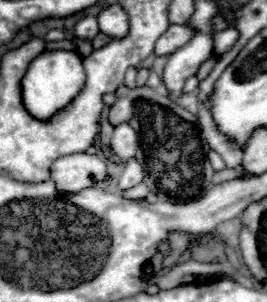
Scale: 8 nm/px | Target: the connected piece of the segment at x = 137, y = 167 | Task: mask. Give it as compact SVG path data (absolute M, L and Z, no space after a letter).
M132 159L132 161L126 163L118 187L120 187L120 189L130 189L130 187L138 185L142 179L144 179L144 169L142 169L142 165L140 165L138 161Z

